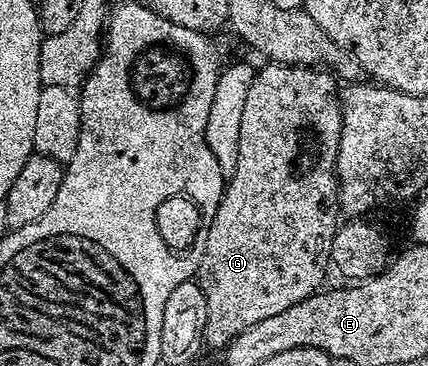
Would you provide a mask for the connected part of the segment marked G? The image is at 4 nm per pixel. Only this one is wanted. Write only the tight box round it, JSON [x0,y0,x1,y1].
[196,63,342,347]

